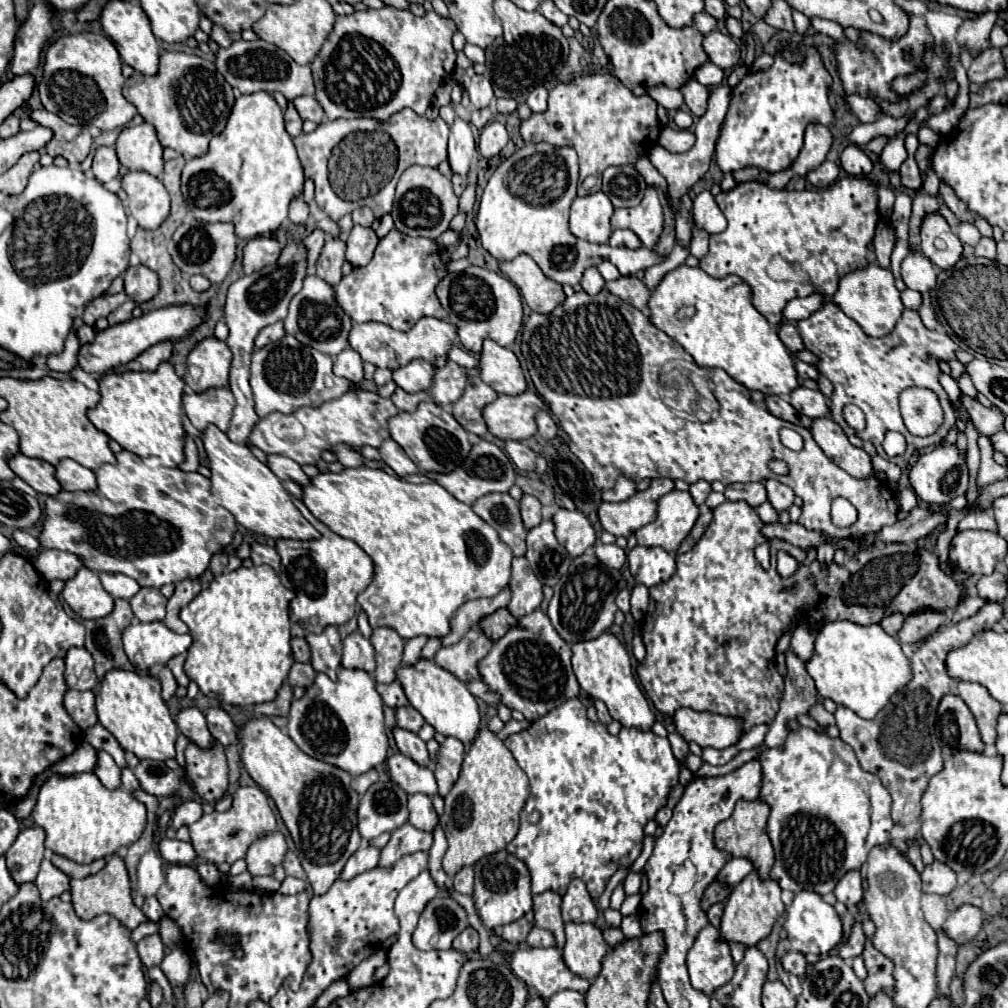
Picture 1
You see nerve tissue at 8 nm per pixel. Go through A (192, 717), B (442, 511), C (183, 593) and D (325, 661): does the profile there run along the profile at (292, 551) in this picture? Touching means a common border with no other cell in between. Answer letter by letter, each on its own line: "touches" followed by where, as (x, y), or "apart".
A: apart
B: touches (344, 538)
C: apart
D: touches (322, 630)

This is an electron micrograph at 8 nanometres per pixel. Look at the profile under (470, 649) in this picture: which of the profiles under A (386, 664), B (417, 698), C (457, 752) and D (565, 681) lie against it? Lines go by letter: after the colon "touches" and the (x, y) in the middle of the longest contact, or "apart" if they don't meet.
A: apart
B: touches (449, 672)
C: apart
D: touches (481, 660)

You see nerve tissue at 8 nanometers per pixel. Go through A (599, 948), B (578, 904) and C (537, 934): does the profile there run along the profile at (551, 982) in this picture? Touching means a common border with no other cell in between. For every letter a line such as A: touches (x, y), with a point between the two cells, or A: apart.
A: touches (571, 970)
B: apart
C: touches (540, 947)

